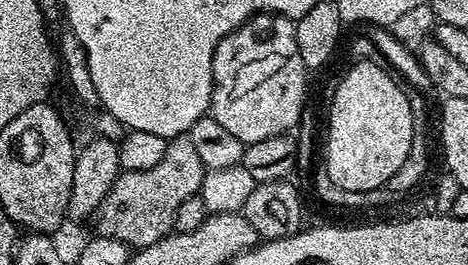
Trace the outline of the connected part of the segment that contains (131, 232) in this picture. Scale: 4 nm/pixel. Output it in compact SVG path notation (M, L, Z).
M177 136L168 144L166 156L154 168L146 172L123 171L114 180L106 200L102 200L100 209L94 218L101 235L114 240L127 242L129 247L149 246L173 233L178 208L199 195L200 185L206 171L194 149L194 143L187 136Z

